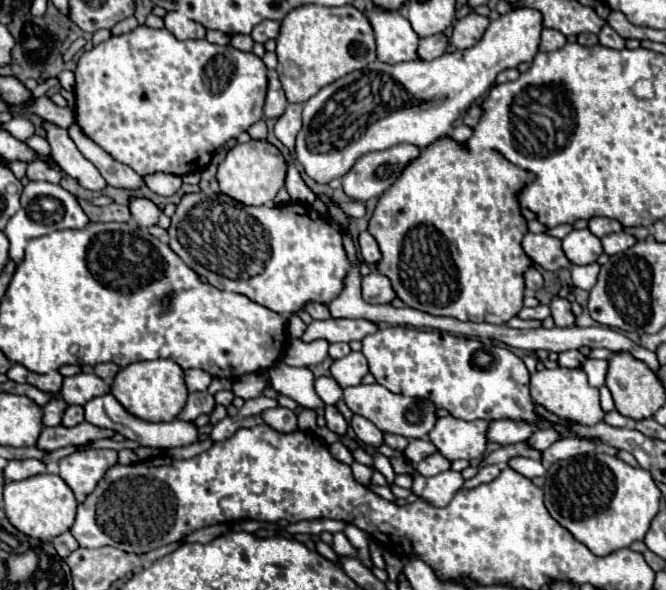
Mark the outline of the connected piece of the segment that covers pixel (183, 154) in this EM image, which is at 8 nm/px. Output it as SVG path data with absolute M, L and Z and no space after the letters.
M137 26L135 30L121 34L121 36L111 36L109 40L93 46L91 50L83 52L77 68L75 68L75 122L87 134L97 146L101 146L107 154L111 154L117 162L131 166L139 176L149 176L149 174L175 174L175 176L185 176L191 172L201 172L207 168L211 162L213 154L227 144L229 140L237 138L241 132L245 132L249 126L259 122L263 118L263 104L265 104L265 94L267 94L267 68L261 58L257 58L253 52L239 52L233 46L217 46L207 40L177 40L167 28L155 30L149 26Z

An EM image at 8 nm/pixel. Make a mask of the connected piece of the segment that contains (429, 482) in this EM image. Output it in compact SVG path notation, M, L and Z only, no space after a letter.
M447 470L447 472L439 472L435 476L421 476L417 474L413 480L413 492L427 500L429 504L435 506L447 506L451 502L451 498L455 496L455 492L463 486L463 476L461 472L455 470Z

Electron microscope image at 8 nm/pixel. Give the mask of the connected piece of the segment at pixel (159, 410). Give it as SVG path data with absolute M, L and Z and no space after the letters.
M151 360L151 362L133 362L117 372L111 384L111 394L125 406L127 412L141 420L151 422L169 422L173 420L185 400L187 400L187 386L183 380L183 370L173 360Z

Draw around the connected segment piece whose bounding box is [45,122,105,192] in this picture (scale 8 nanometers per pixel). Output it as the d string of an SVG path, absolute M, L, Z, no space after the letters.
M45 122L47 140L51 144L51 158L63 168L63 172L75 178L87 190L105 190L105 180L99 170L79 152L75 142L69 138L67 130Z

